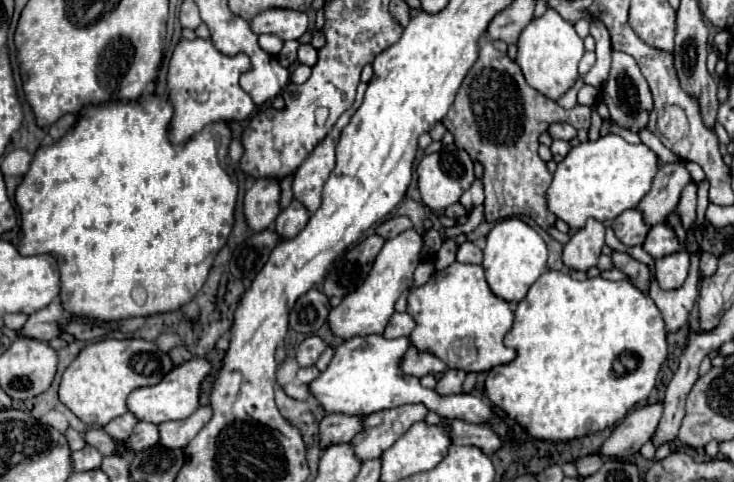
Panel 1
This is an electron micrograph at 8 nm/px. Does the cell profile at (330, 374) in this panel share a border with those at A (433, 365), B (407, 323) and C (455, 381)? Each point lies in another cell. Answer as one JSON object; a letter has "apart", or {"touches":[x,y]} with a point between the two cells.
{"A":{"touches":[401,368]},"B":{"touches":[394,338]},"C":{"touches":[447,394]}}

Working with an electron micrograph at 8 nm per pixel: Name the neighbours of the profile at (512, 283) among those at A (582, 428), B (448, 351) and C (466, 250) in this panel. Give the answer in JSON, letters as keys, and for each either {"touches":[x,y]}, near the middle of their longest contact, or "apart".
{"A":{"touches":[529,288]},"B":{"touches":[492,290]},"C":{"touches":[482,254]}}

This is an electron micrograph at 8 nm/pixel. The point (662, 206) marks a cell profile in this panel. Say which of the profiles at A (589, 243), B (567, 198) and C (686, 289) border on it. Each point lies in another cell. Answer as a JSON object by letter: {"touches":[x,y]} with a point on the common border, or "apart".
{"A":"apart","B":{"touches":[650,187]},"C":"apart"}

